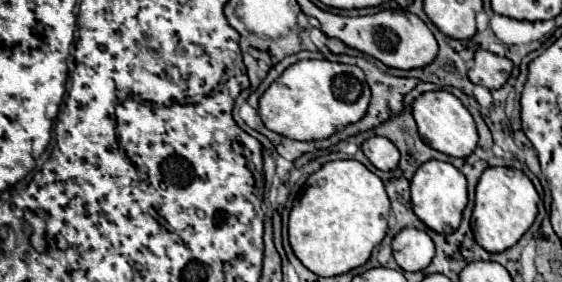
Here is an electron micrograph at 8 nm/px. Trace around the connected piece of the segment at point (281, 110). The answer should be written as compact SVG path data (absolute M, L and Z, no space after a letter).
M298 60L276 78L260 96L260 118L264 126L292 140L320 140L336 132L338 126L358 122L368 108L370 88L364 72L354 64L328 60Z

